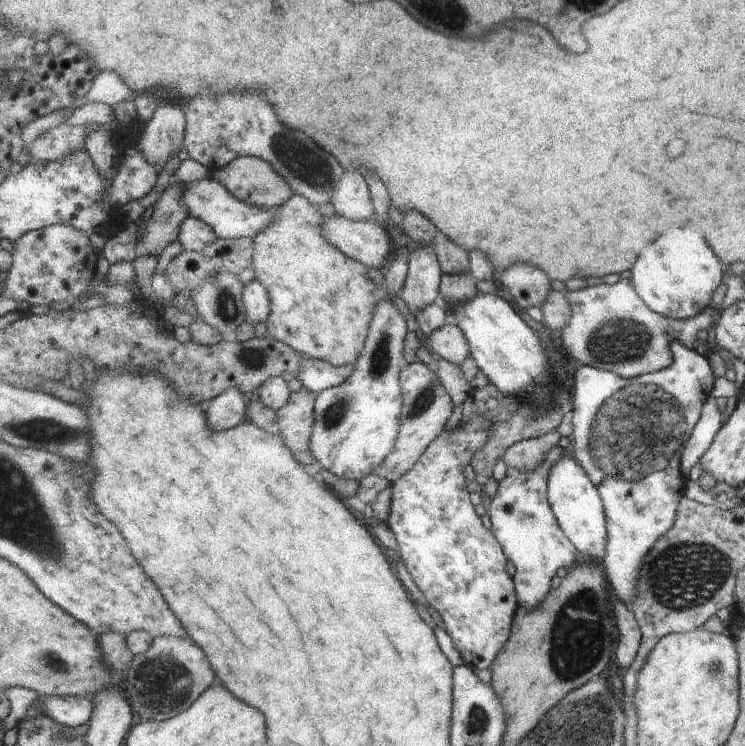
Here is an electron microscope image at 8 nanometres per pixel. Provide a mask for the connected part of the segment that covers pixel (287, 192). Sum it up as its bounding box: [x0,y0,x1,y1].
[212,155,293,210]

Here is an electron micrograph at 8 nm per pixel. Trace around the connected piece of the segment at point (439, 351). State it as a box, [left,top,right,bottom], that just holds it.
[428,321,471,367]

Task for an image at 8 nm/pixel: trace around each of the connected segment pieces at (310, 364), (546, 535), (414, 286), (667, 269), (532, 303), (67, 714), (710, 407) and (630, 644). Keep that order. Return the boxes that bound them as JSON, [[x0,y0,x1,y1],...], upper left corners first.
[[299,355,357,394],[486,448,580,612],[401,243,442,314],[631,230,722,319],[498,262,551,310],[36,695,93,728],[679,396,721,481],[611,600,641,670]]

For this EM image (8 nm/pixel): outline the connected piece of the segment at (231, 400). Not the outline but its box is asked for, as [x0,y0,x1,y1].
[205,387,248,432]

